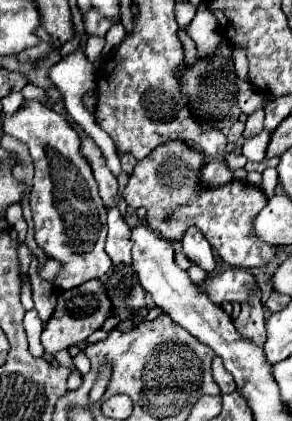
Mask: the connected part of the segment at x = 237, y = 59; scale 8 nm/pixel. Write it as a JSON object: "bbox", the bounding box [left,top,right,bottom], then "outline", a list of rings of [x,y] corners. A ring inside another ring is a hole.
{"bbox":[232,46,248,78],"outline":[[[232,46],[232,56],[234,56],[234,64],[236,64],[236,74],[240,78],[246,78],[248,74],[248,58],[246,58],[246,50],[242,46]]]}

